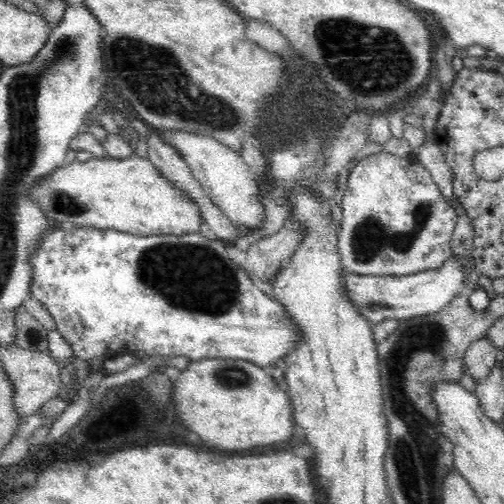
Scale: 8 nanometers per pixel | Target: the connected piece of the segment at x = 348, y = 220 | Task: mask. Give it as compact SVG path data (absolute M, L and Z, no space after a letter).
M380 151L362 158L349 171L348 186L342 197L342 222L338 230L338 255L342 257L342 266L344 270L350 273L358 273L360 275L413 275L428 269L437 269L442 263L453 254L451 238L455 231L457 223L457 212L455 208L448 202L448 199L442 195L438 189L436 182L430 176L428 169L420 163L413 155L408 157L398 157L390 152Z

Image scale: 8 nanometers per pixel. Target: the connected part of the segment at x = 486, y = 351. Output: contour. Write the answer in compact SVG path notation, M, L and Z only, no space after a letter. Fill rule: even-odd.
M486 335L475 340L466 351L464 372L467 372L475 382L485 379L496 364L496 345Z

